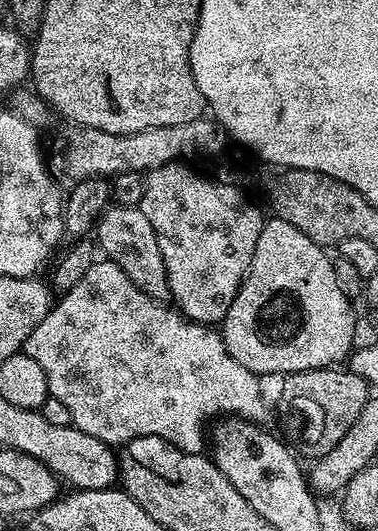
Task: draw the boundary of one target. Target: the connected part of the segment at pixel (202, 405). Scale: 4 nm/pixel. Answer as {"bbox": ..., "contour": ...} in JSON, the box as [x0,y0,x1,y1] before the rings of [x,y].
{"bbox":[23,261,267,455],"contour":[[[110,261],[95,262],[89,269],[89,273],[85,273],[85,277],[81,277],[81,281],[77,281],[77,285],[73,285],[73,289],[64,291],[58,296],[57,302],[52,306],[51,312],[43,318],[41,325],[37,325],[37,329],[33,329],[33,333],[29,333],[23,351],[29,357],[33,357],[33,361],[37,361],[37,365],[41,365],[41,369],[45,369],[49,396],[61,401],[61,405],[65,405],[65,409],[69,409],[71,426],[89,433],[89,437],[97,437],[103,443],[122,445],[137,437],[161,437],[185,453],[201,455],[205,451],[203,430],[206,429],[210,419],[221,415],[220,417],[238,417],[248,421],[259,421],[267,411],[262,397],[259,396],[260,376],[245,369],[245,365],[233,361],[222,334],[218,330],[202,323],[193,323],[180,314],[174,306],[149,297],[147,293],[141,293],[141,289],[137,289],[137,285],[133,285],[133,281],[129,281],[127,274],[117,264]]]}

